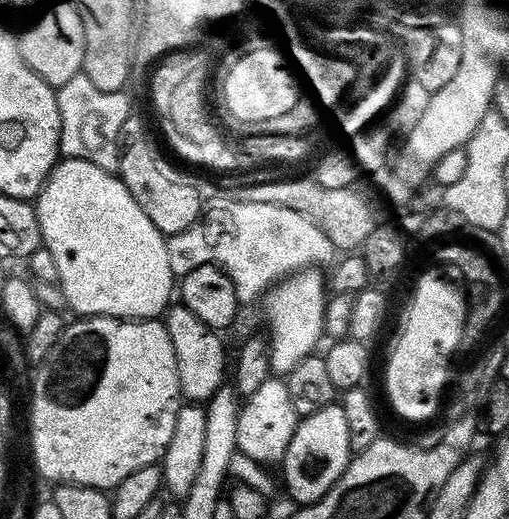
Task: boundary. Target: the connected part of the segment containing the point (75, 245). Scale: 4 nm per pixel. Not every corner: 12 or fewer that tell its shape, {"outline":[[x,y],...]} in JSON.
{"outline":[[59,160],[37,195],[82,317],[158,319],[166,237],[121,177]]}

